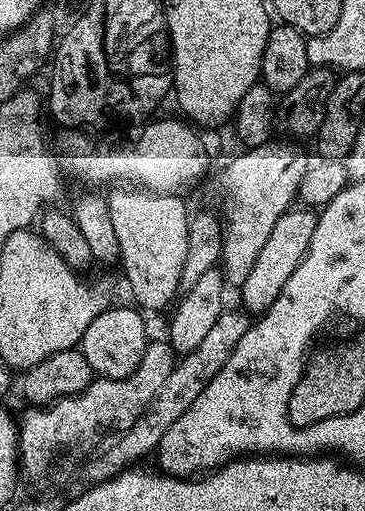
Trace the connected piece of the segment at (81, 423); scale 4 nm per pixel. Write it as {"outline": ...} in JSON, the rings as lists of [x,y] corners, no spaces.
{"outline":[[[150,341],[145,344],[143,358],[139,360],[135,373],[122,379],[97,377],[87,385],[87,389],[71,397],[25,409],[29,411],[19,415],[17,432],[20,478],[41,491],[37,493],[49,493],[52,487],[63,486],[80,467],[82,470],[83,464],[94,454],[93,447],[102,446],[101,439],[108,440],[131,429],[131,425],[139,421],[178,362],[178,356],[168,341]]]}

